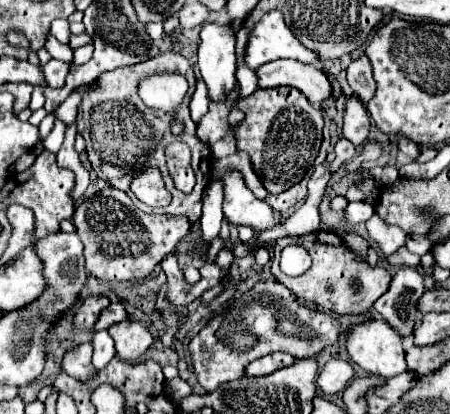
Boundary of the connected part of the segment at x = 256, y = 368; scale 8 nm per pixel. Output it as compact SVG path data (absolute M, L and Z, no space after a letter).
M271 353L271 355L265 355L261 359L255 359L247 365L245 369L245 375L247 377L261 377L261 375L269 375L277 369L283 369L287 365L291 365L295 359L291 359L291 355L287 353Z

